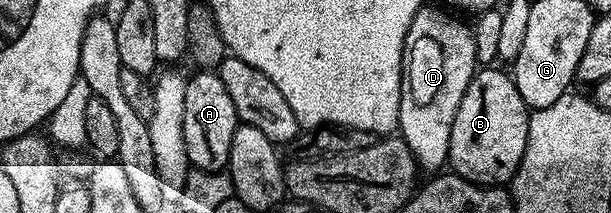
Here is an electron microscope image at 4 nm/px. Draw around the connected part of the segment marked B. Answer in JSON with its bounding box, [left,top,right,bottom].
[448,66,530,186]

